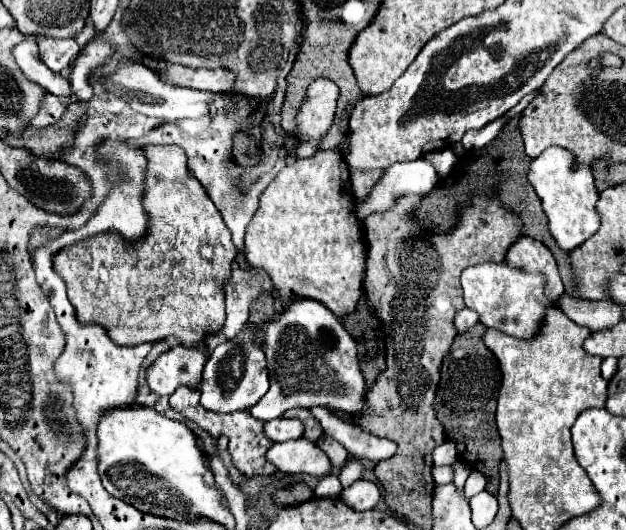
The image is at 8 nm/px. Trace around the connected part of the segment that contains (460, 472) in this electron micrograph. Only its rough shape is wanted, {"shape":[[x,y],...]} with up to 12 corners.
{"shape":[[462,462],[454,466],[454,486],[464,488],[470,468]]}

